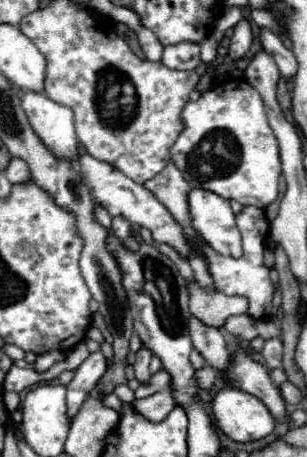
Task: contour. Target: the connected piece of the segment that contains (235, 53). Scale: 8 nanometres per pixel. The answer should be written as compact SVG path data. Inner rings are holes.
M240 21L240 23L234 27L234 35L232 35L232 43L230 43L228 55L230 55L232 59L240 59L240 57L246 55L246 51L250 49L250 43L252 43L250 23L248 23L248 21Z

